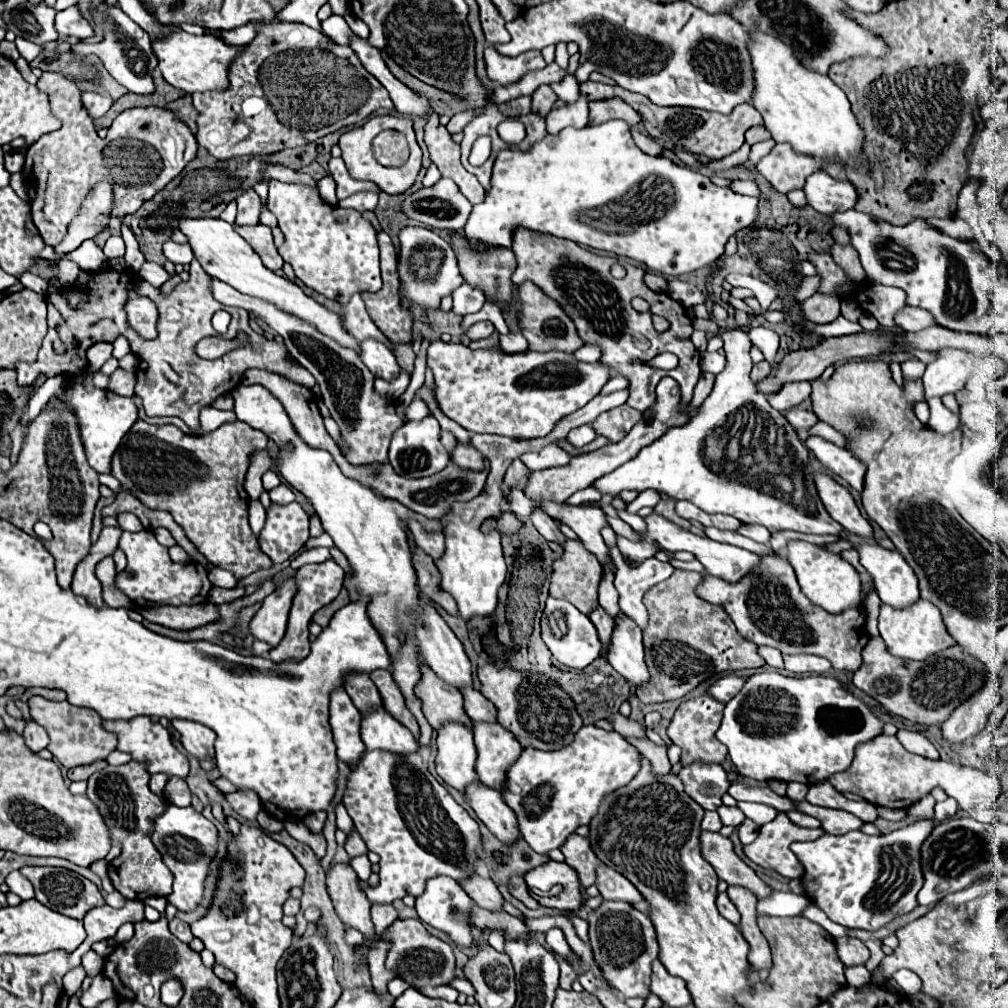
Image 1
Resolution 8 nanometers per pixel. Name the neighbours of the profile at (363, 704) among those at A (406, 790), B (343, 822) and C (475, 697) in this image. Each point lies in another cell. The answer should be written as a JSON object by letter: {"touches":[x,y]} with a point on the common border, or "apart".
{"A":"apart","B":"apart","C":"apart"}

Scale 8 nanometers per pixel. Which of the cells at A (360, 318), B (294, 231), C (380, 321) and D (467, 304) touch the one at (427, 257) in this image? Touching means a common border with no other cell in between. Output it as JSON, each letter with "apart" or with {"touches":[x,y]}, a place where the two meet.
{"A":"apart","B":"apart","C":{"touches":[399,278]},"D":{"touches":[457,287]}}

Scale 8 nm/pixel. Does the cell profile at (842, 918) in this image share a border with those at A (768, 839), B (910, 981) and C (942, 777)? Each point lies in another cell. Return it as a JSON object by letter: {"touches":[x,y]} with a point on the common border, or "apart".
{"A":{"touches":[798,857]},"B":"apart","C":{"touches":[955,800]}}

